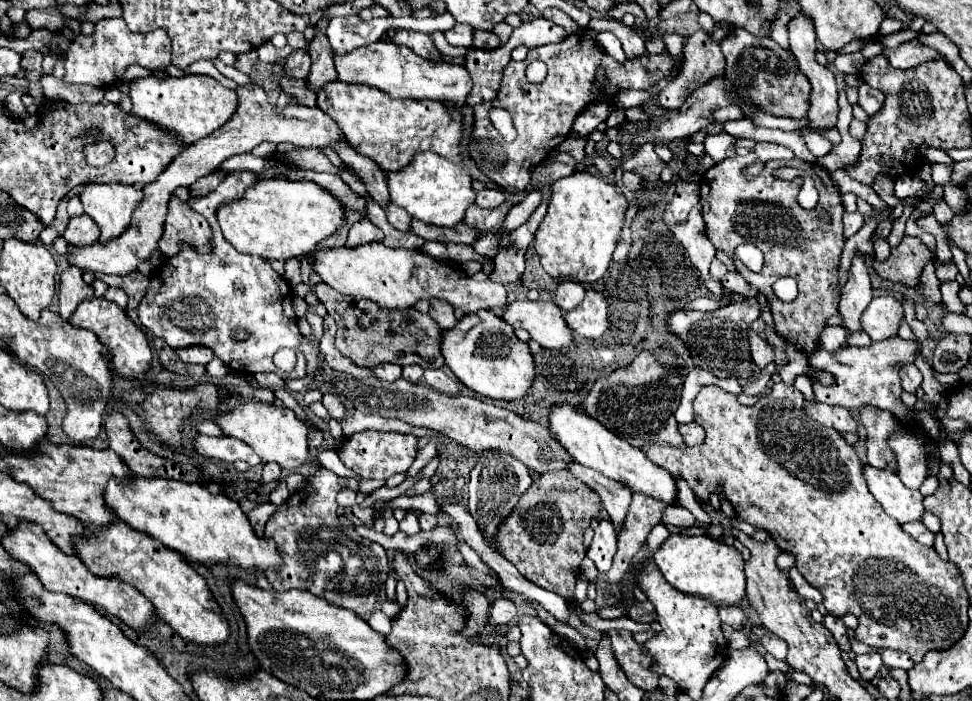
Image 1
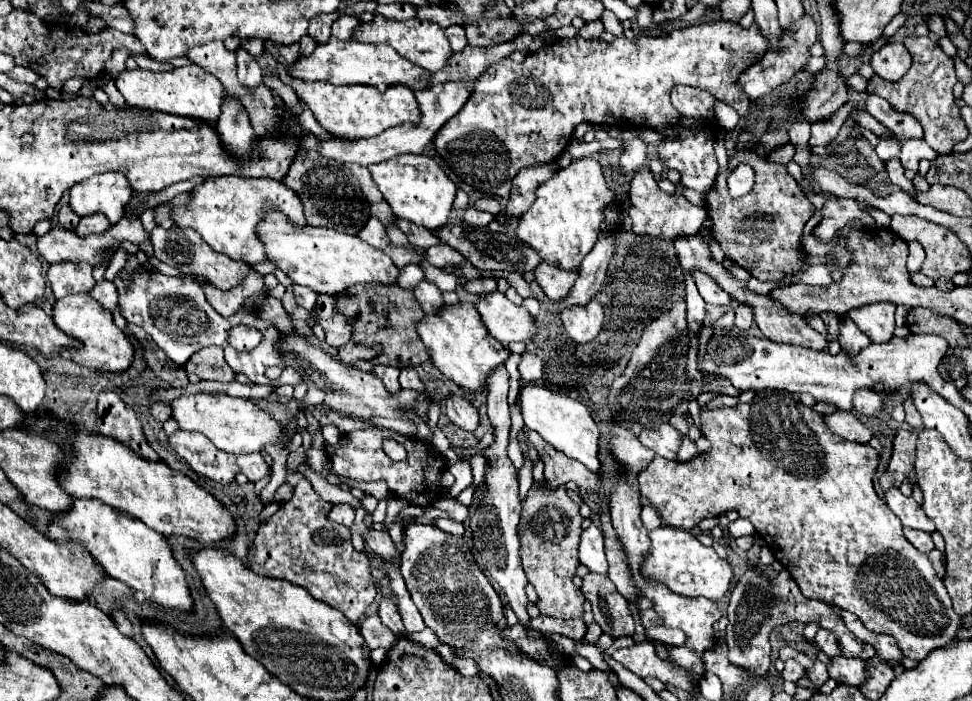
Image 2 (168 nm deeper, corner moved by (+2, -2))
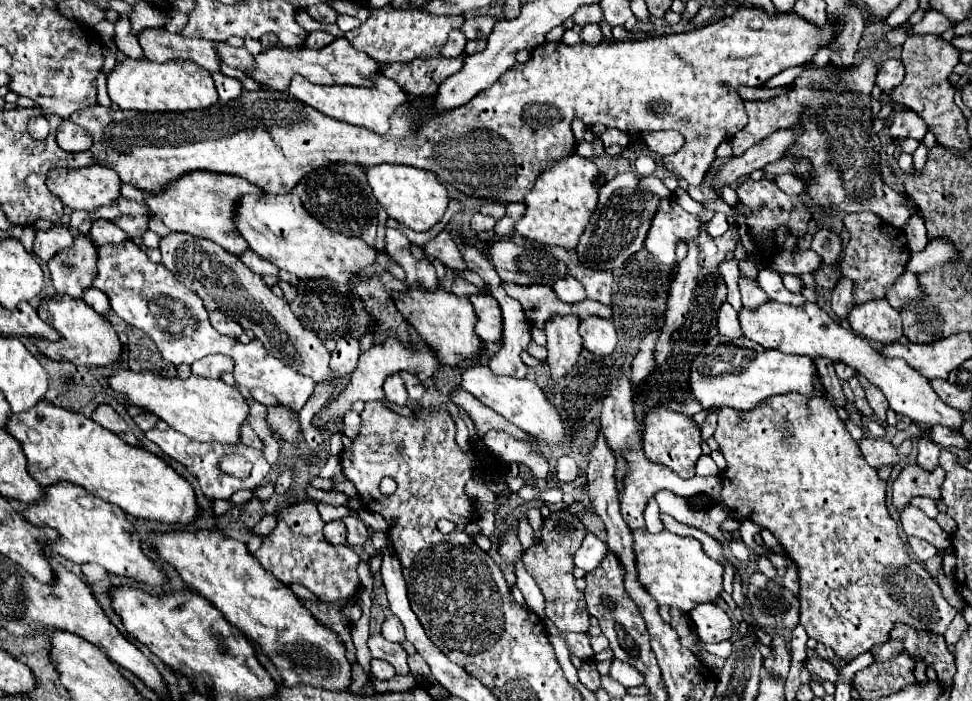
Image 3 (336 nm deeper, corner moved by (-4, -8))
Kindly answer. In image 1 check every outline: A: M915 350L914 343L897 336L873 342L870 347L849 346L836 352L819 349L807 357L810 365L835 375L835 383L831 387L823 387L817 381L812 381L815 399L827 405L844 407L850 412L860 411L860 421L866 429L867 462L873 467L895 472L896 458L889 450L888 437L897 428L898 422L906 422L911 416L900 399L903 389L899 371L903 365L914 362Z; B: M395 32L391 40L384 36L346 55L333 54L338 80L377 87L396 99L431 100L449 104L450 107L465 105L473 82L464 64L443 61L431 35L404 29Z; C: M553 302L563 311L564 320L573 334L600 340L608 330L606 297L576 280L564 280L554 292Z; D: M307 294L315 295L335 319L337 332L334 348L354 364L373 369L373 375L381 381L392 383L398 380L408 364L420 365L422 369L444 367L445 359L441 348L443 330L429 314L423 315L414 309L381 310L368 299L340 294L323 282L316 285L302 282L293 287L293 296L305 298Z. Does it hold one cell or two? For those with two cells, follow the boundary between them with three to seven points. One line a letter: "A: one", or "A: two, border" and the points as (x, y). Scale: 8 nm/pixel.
A: two, border (859, 410), (864, 405), (872, 405), (888, 410), (898, 421)
B: two, border (390, 40), (408, 46), (418, 55), (425, 58), (441, 59)
C: two, border (587, 288), (579, 304), (563, 312)
D: two, border (372, 368), (379, 362), (386, 361), (395, 362), (402, 368)

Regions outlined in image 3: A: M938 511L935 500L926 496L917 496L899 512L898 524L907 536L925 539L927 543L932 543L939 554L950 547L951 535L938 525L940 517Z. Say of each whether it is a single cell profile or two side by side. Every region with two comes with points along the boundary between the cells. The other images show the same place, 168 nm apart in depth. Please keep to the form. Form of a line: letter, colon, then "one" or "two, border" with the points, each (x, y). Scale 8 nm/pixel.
A: two, border (910, 504), (917, 506), (929, 517), (937, 518)

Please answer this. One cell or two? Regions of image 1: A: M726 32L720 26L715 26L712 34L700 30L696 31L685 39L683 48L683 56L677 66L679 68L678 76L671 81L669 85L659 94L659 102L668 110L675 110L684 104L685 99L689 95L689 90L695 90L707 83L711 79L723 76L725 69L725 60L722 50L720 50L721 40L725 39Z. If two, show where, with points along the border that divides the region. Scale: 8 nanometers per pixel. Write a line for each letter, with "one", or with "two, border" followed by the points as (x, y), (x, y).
A: one

